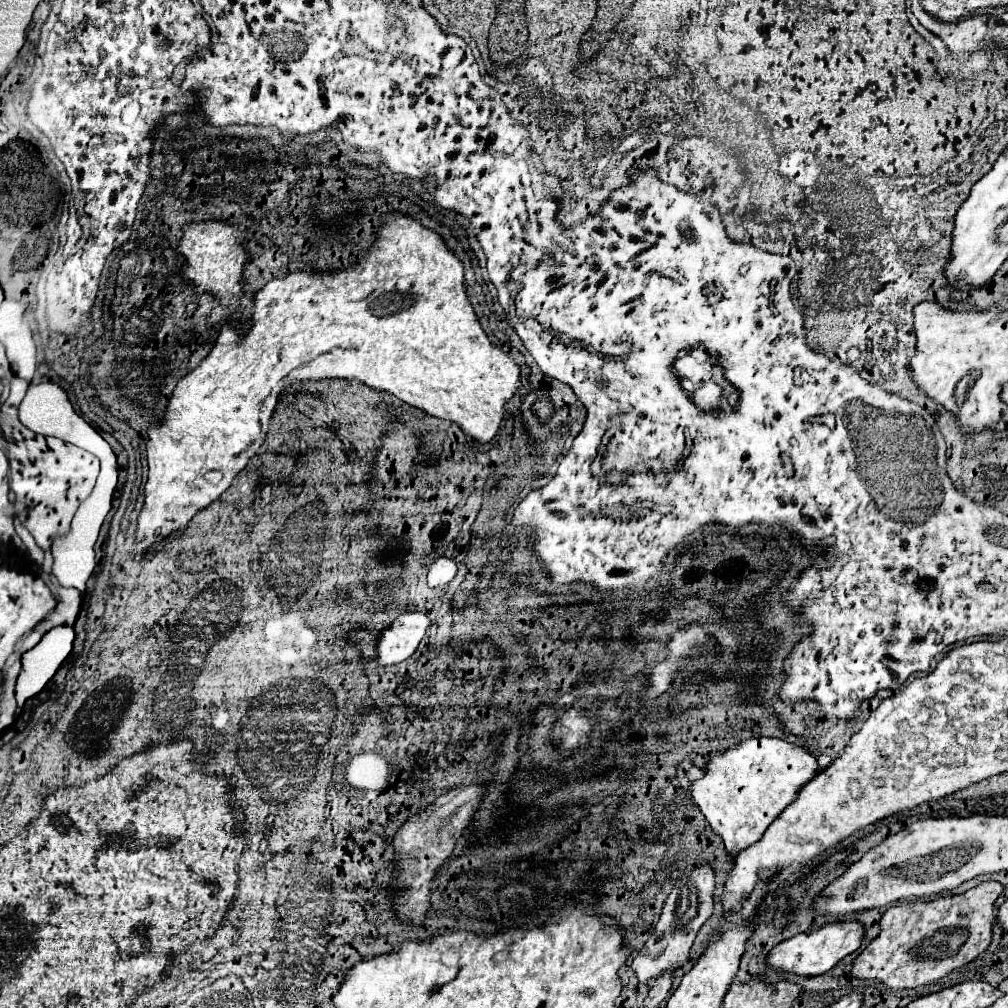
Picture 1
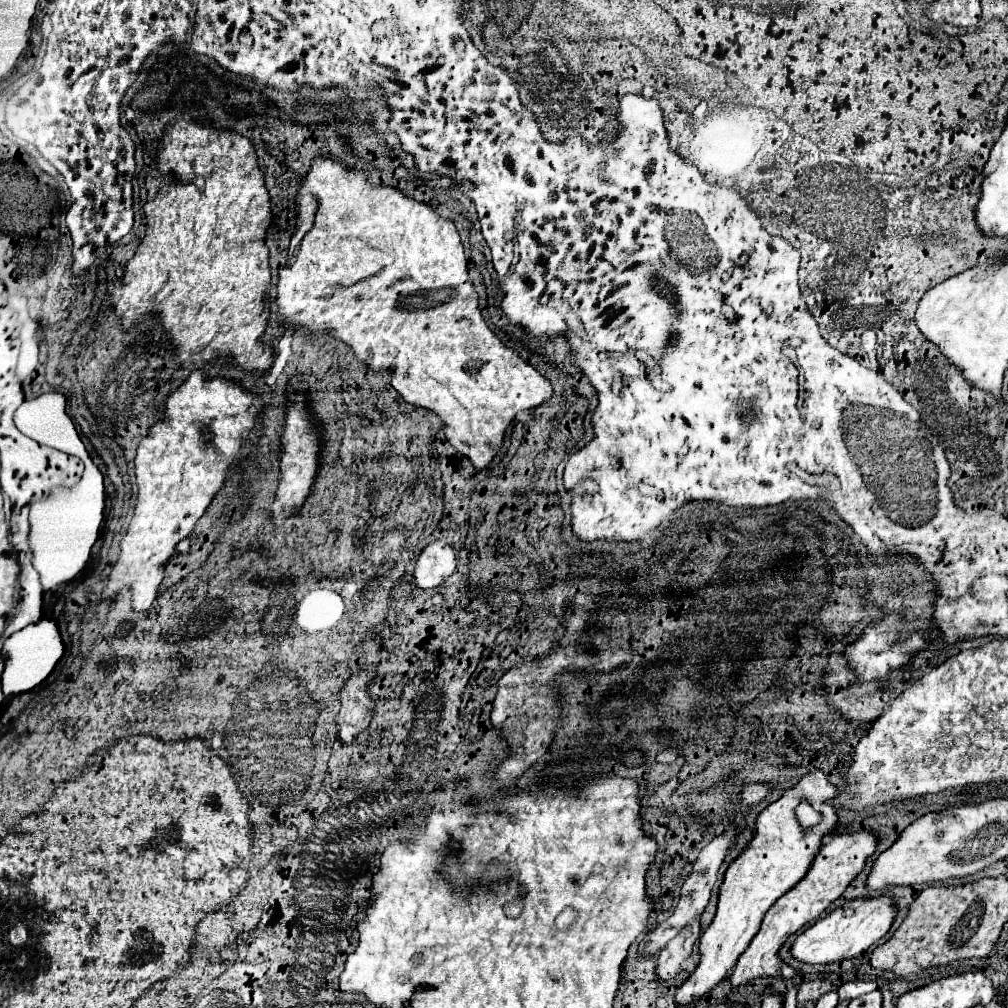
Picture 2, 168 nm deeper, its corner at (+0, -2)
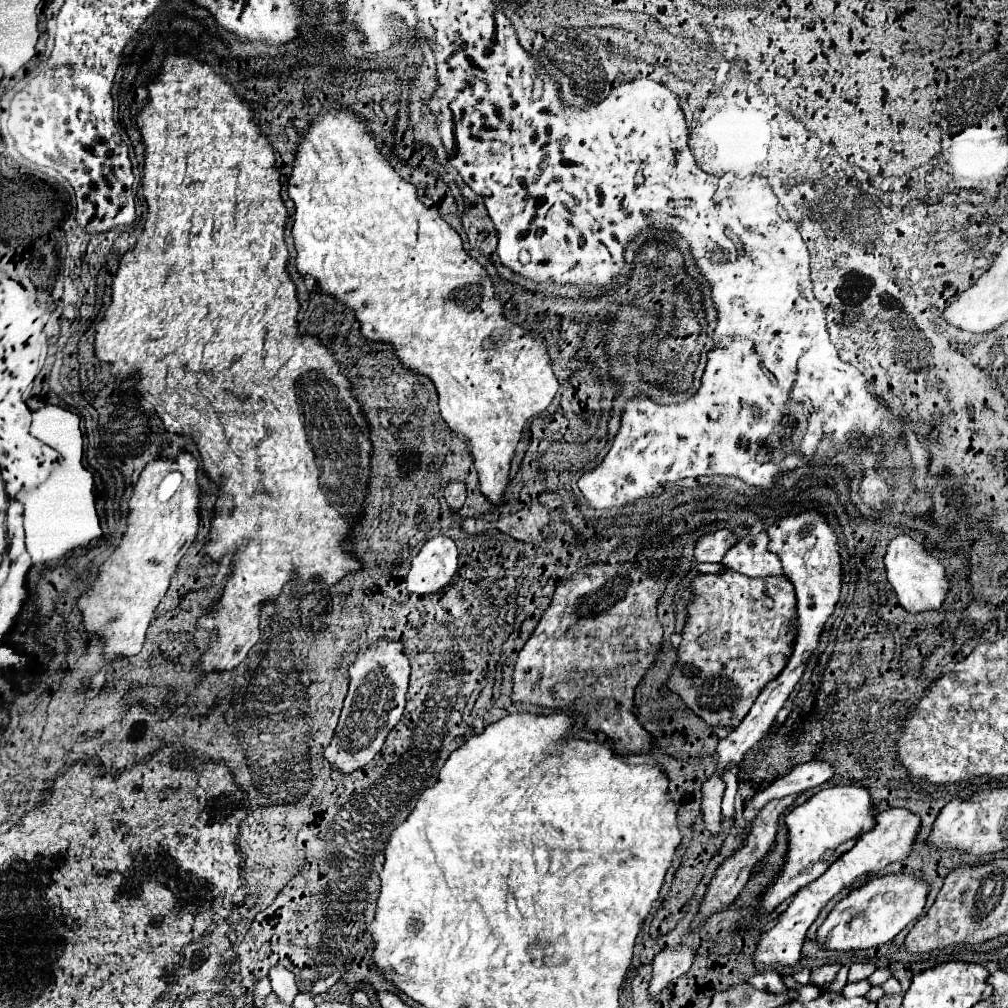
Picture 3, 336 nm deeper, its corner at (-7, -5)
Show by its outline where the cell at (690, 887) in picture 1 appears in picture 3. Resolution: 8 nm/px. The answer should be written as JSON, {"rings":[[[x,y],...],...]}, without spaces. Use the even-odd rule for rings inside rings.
{"rings":[[[809,761],[809,763],[795,765],[789,771],[789,775],[783,775],[783,777],[771,781],[769,785],[761,787],[759,791],[755,791],[755,795],[743,807],[743,825],[737,825],[739,837],[743,837],[743,835],[747,835],[751,831],[753,819],[759,815],[759,811],[769,801],[801,793],[801,791],[805,791],[809,787],[817,787],[817,785],[829,781],[831,777],[833,777],[833,769],[831,769],[829,763],[825,763],[825,761]]]}

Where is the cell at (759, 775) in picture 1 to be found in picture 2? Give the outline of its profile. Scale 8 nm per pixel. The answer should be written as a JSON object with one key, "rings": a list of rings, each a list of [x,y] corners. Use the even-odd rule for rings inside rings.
{"rings":[[[810,772],[802,776],[802,780],[786,790],[780,800],[770,804],[766,810],[760,812],[756,820],[756,836],[750,846],[744,850],[740,858],[736,858],[730,868],[726,870],[724,884],[720,888],[718,912],[714,922],[706,928],[700,938],[700,964],[692,972],[692,976],[678,988],[676,1002],[690,1004],[710,992],[720,980],[724,980],[732,966],[736,964],[738,956],[748,948],[750,940],[760,928],[760,922],[768,908],[784,896],[790,888],[794,888],[804,874],[810,870],[814,856],[822,846],[822,838],[830,834],[838,824],[838,810],[830,800],[836,796],[836,786],[828,782],[824,772]],[[800,802],[808,802],[816,812],[822,814],[822,820],[808,830],[802,830],[796,820],[796,806]]]}

